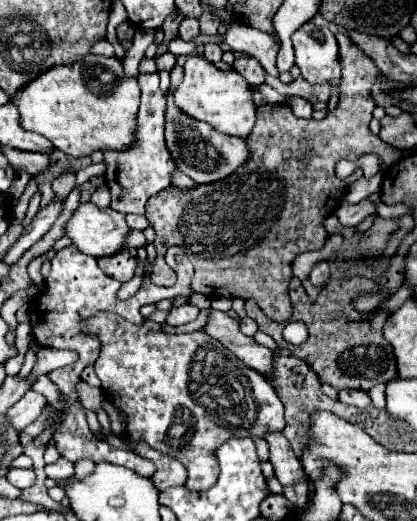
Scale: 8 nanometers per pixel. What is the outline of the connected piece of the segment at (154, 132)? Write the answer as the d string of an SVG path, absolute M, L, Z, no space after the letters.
M159 72L139 74L141 88L141 106L137 112L137 124L133 130L131 148L123 150L105 150L105 184L111 188L111 208L121 214L143 214L149 196L161 192L171 184L169 176L177 168L165 148L163 138L163 116L165 116L165 94L159 88Z

